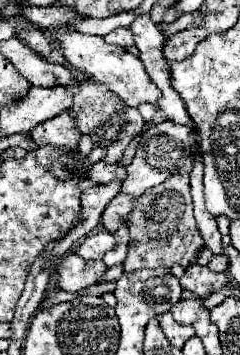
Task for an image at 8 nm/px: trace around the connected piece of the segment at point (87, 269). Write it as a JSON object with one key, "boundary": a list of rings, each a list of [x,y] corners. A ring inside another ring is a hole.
{"boundary":[[[69,253],[63,257],[61,265],[57,267],[57,285],[63,291],[75,293],[75,291],[81,291],[81,289],[87,289],[87,287],[99,283],[105,271],[107,271],[107,267],[103,261],[99,261],[99,263],[85,261],[79,255]]]}

